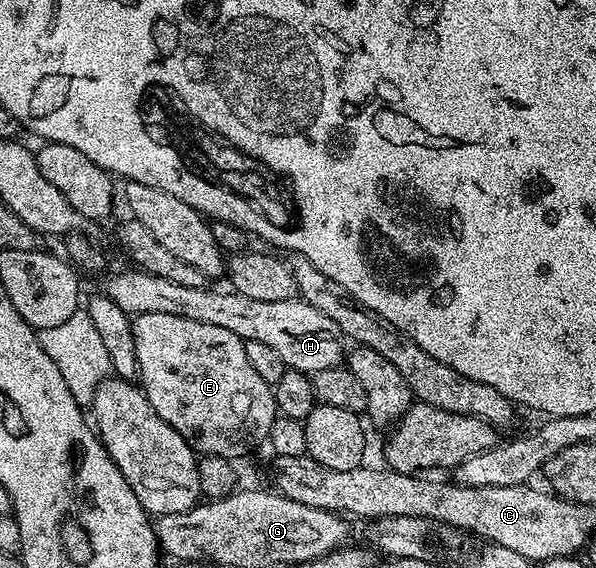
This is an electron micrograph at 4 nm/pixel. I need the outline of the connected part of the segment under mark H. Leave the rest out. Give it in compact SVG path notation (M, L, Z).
M133 270L118 271L115 275L107 274L101 280L101 290L105 295L116 301L116 305L120 305L120 309L124 309L131 317L144 313L172 313L172 317L188 317L188 321L220 325L220 329L229 329L243 341L260 341L276 349L286 368L291 371L313 373L320 369L341 367L347 358L348 343L340 325L336 325L336 321L331 321L329 317L324 317L320 309L312 309L312 305L308 305L300 297L288 301L255 301L233 289L213 291L213 286L210 285L179 285L177 281L156 277L151 271Z

